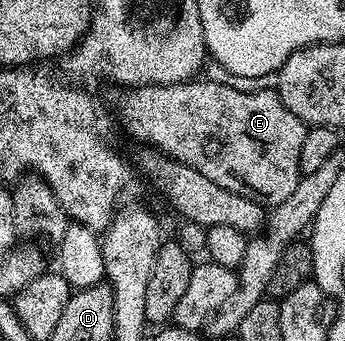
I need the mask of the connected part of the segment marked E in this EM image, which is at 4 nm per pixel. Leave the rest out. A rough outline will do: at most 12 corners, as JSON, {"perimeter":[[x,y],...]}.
{"perimeter":[[268,87],[122,91],[135,139],[262,206],[301,181],[307,125]]}

